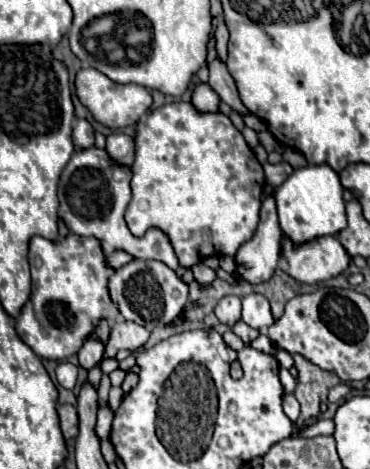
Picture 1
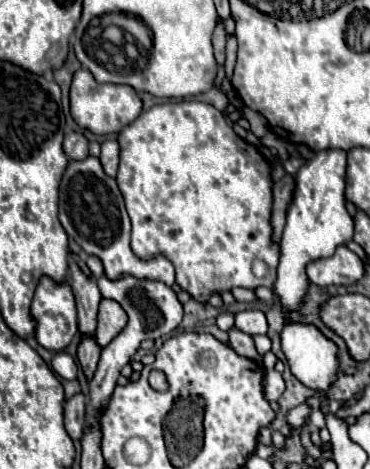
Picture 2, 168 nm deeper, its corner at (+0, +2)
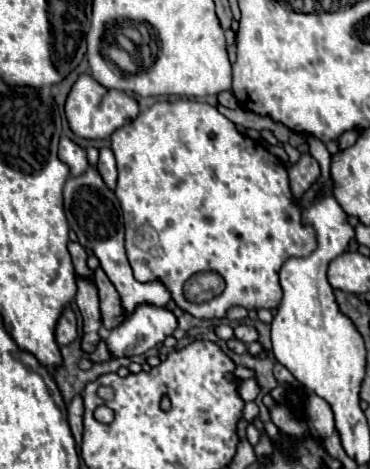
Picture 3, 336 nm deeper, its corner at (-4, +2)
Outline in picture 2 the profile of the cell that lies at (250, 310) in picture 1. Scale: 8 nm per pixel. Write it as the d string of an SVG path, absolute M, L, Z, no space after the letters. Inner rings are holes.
M244 310L244 312L236 314L234 328L242 330L250 336L256 336L256 334L266 334L268 324L266 324L266 318L260 310Z

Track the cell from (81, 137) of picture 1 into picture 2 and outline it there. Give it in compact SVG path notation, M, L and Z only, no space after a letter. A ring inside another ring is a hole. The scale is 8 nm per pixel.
M80 132L66 134L64 142L62 142L62 148L64 148L64 154L68 156L68 160L88 158L88 140Z

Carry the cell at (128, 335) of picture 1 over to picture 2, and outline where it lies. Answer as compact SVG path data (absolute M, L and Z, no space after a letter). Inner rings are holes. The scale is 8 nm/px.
M102 298L100 310L98 310L98 326L96 326L96 340L100 346L106 346L128 322L126 312L116 300Z

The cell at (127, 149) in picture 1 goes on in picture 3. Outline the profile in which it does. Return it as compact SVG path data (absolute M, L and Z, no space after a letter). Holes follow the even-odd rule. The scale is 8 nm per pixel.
M100 148L100 160L98 160L98 170L104 178L104 182L108 184L108 188L116 188L116 178L118 178L118 172L116 172L116 158L112 154L110 148Z

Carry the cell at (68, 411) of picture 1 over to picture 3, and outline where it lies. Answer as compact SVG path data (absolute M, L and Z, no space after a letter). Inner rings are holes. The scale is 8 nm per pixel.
M74 396L72 402L68 404L68 422L70 422L70 428L72 428L76 444L82 442L82 416L84 416L82 396Z

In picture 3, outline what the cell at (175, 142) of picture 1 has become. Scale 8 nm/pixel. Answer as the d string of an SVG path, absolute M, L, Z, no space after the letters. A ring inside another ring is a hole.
M172 100L172 102L156 102L152 104L148 110L140 112L136 120L132 120L130 124L122 126L120 130L116 130L112 134L112 152L116 156L116 164L118 164L118 186L116 186L116 196L120 200L122 212L124 212L124 226L126 226L126 252L128 252L128 260L130 266L134 270L136 280L140 282L150 282L150 280L162 280L166 284L166 288L172 292L172 298L176 300L176 304L190 312L196 318L224 318L226 310L230 306L244 306L246 310L250 308L276 308L282 300L282 288L278 284L278 272L282 268L282 264L292 258L292 256L308 256L314 248L316 248L316 238L310 226L304 226L300 222L300 206L292 204L292 194L290 194L290 186L288 186L288 174L286 168L280 164L280 160L276 156L272 156L264 146L260 146L256 140L240 134L236 130L236 126L222 116L214 106L204 104L204 102L196 102L196 100ZM202 270L212 270L224 276L226 280L226 288L222 292L222 296L212 298L204 304L184 304L184 292L182 286L184 282Z

